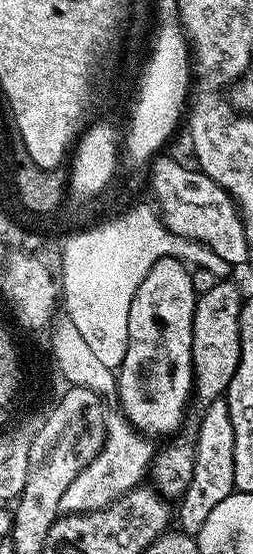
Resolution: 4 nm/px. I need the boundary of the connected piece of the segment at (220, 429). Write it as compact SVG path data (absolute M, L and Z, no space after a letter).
M226 397L206 403L203 410L203 416L199 420L199 431L196 432L195 438L193 437L193 480L189 480L189 488L181 496L179 510L177 506L178 529L192 536L198 536L201 524L205 524L209 512L213 512L213 508L217 508L221 500L236 493L233 476L233 420L229 420Z

